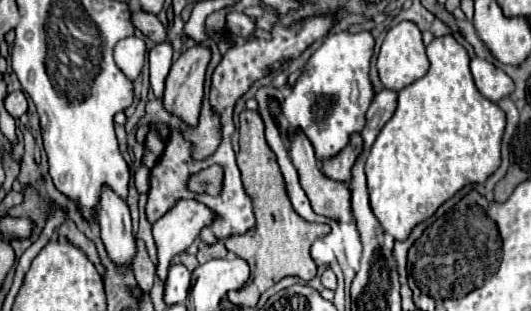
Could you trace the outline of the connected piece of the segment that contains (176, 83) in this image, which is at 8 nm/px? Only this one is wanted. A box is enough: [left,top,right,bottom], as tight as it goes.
[165,44,211,126]

